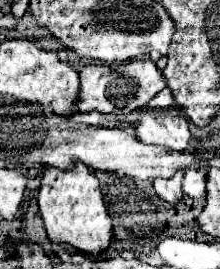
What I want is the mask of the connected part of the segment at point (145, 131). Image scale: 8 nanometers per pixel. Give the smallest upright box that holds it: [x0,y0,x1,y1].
[135,110,191,152]

